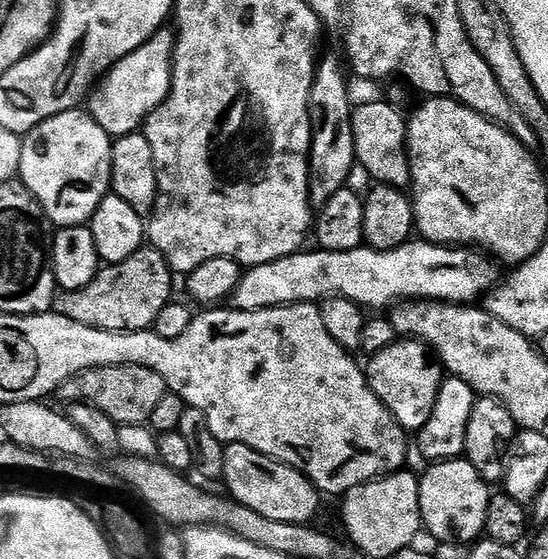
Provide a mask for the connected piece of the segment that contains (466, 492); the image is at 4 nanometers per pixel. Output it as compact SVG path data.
M453 459L451 461L437 461L427 466L428 470L420 477L420 519L425 530L428 529L436 536L437 542L459 541L472 543L485 532L487 523L487 507L490 496L489 482L474 471L474 467L467 459Z

